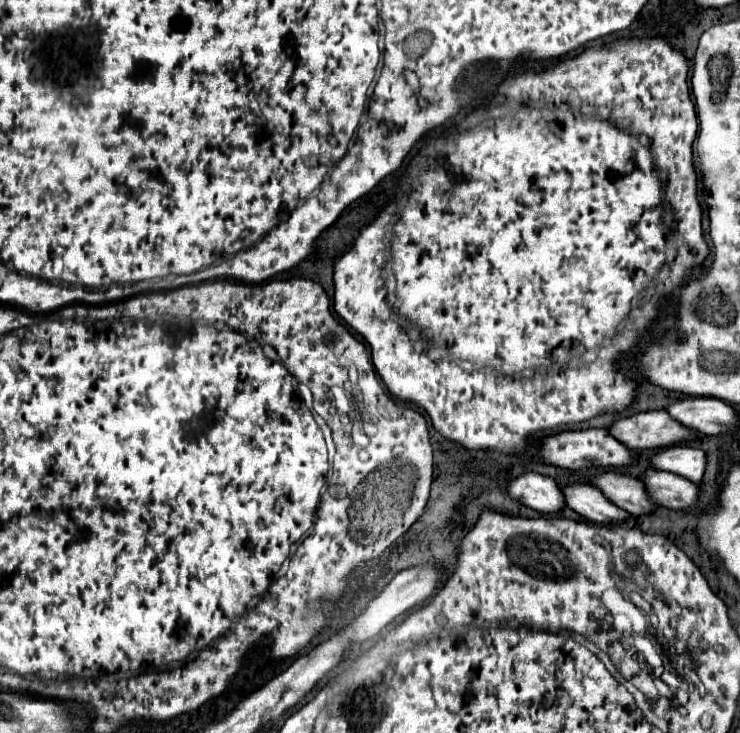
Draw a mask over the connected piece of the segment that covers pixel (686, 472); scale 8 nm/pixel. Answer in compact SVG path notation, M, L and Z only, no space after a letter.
M674 446L674 448L666 448L660 454L652 456L652 464L656 470L674 472L692 482L702 482L708 460L700 448Z

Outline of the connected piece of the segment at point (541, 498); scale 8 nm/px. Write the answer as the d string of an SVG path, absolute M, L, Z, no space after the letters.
M526 472L508 486L508 494L524 506L530 506L538 512L560 512L566 508L566 498L562 488L548 476Z

